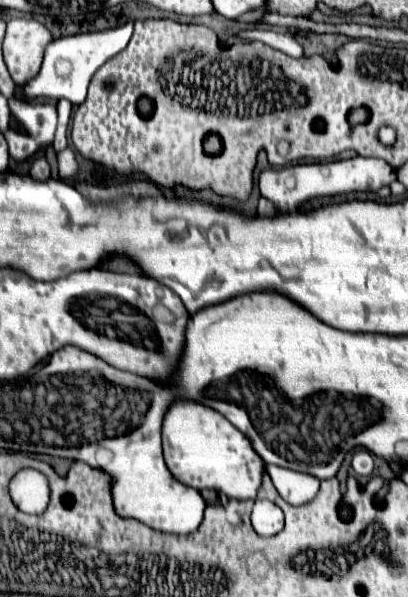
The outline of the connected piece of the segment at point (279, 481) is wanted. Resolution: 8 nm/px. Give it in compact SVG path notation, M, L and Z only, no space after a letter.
M267 465L265 469L271 475L273 485L279 491L279 495L291 505L305 505L319 491L319 479L311 477L309 473L289 471L275 465Z

